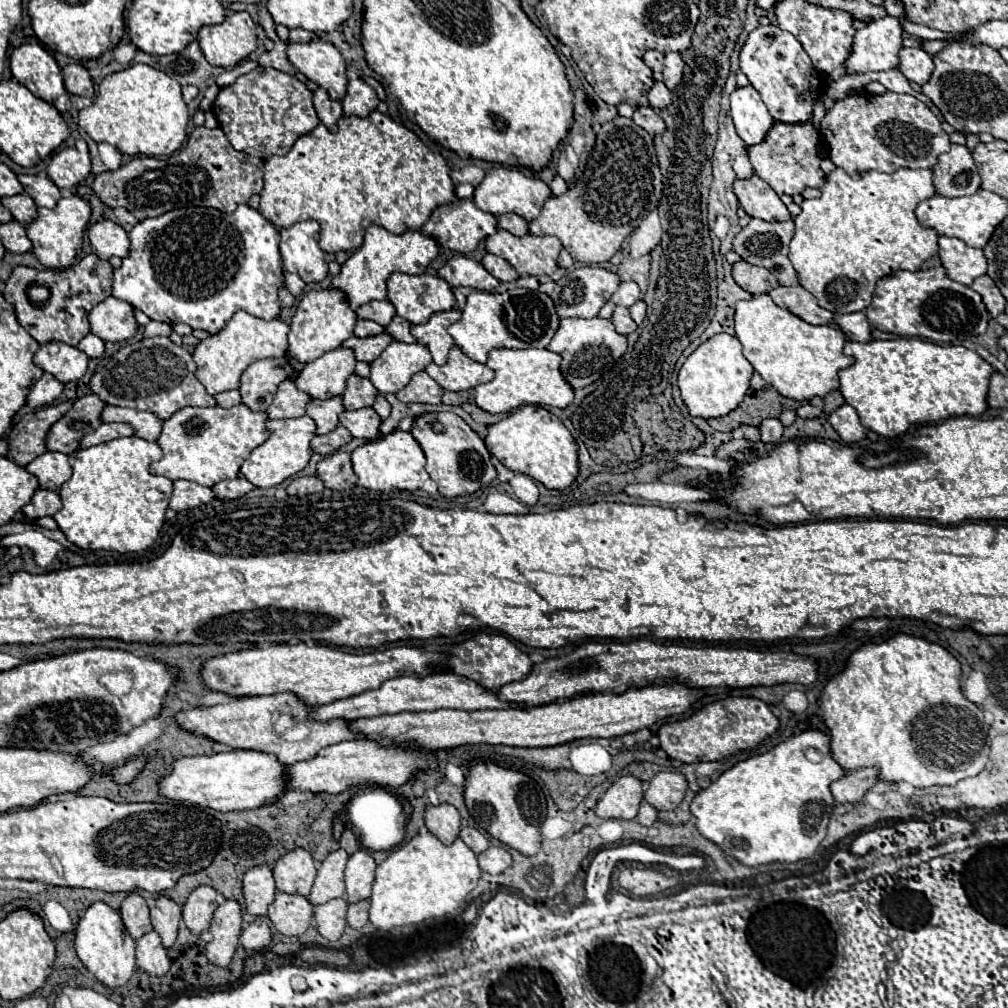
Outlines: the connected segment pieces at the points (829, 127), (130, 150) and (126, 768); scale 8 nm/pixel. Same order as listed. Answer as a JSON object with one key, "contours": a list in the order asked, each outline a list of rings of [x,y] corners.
{"contours":[[[[886,91],[884,95],[870,95],[870,93],[858,93],[850,95],[842,101],[836,101],[832,109],[826,111],[820,133],[824,141],[828,143],[828,159],[844,169],[852,179],[858,179],[858,175],[866,171],[884,171],[894,173],[898,167],[910,167],[910,169],[932,169],[938,161],[940,153],[950,151],[950,137],[942,129],[938,117],[914,95],[908,93],[892,93]]],[[[130,65],[102,79],[96,101],[78,113],[78,125],[96,143],[110,143],[124,155],[172,155],[186,139],[190,113],[180,83],[150,65]]],[[[138,755],[136,759],[128,761],[128,763],[122,763],[114,769],[110,769],[110,775],[112,779],[118,783],[118,785],[128,785],[136,779],[136,775],[144,769],[144,765],[148,763],[148,757],[146,755]]]]}

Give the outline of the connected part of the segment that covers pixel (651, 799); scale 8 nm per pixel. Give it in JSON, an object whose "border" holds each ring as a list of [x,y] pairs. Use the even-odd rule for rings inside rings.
{"border":[[[662,771],[662,773],[656,773],[654,779],[650,781],[650,787],[644,793],[644,799],[656,811],[674,811],[684,799],[686,789],[688,789],[688,783],[682,773]]]}

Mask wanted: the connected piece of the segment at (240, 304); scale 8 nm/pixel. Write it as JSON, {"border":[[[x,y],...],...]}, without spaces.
{"border":[[[238,205],[234,213],[222,213],[210,207],[172,209],[160,217],[140,221],[130,233],[130,253],[122,259],[122,267],[114,271],[112,295],[144,311],[154,321],[168,325],[186,323],[192,329],[218,333],[230,317],[244,309],[264,321],[280,315],[278,291],[284,289],[284,269],[280,259],[280,233],[248,205]]]}

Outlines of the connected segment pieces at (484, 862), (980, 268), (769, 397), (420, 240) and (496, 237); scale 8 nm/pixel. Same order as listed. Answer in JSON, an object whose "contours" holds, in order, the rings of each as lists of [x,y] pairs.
{"contours":[[[[492,845],[484,853],[478,855],[478,863],[480,863],[482,871],[486,871],[490,875],[498,875],[512,865],[512,855],[508,853],[508,849]]],[[[940,237],[938,247],[938,257],[950,279],[964,285],[972,285],[976,277],[986,273],[988,263],[982,249],[968,247],[956,237]]],[[[754,373],[750,379],[750,395],[744,397],[744,401],[728,415],[710,419],[708,423],[716,431],[732,431],[740,425],[760,427],[764,419],[778,417],[784,409],[796,411],[800,405],[800,401],[782,397],[772,385],[768,385],[758,373]]],[[[370,225],[366,229],[366,237],[364,237],[364,245],[360,249],[356,249],[348,261],[342,265],[340,273],[336,277],[332,277],[330,289],[340,289],[348,303],[350,309],[358,309],[360,305],[374,301],[374,299],[386,299],[388,291],[386,291],[386,279],[390,277],[390,273],[400,271],[400,273],[408,273],[408,275],[420,275],[426,271],[426,267],[430,265],[430,261],[438,255],[438,243],[428,237],[422,235],[420,231],[406,231],[404,235],[394,235],[390,231],[386,231],[384,227],[378,225]]],[[[498,229],[486,239],[486,251],[506,259],[518,275],[552,275],[558,269],[562,243],[552,235],[514,237]]]]}

